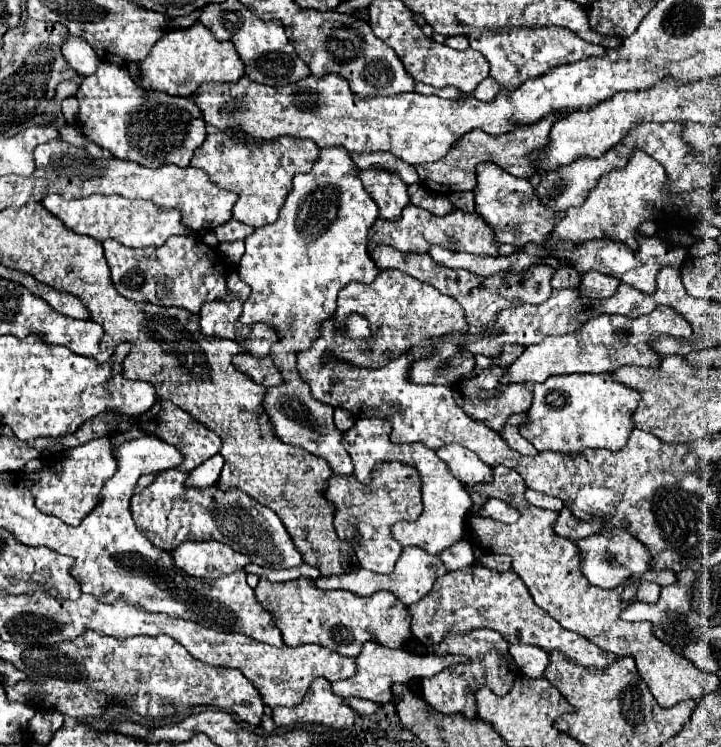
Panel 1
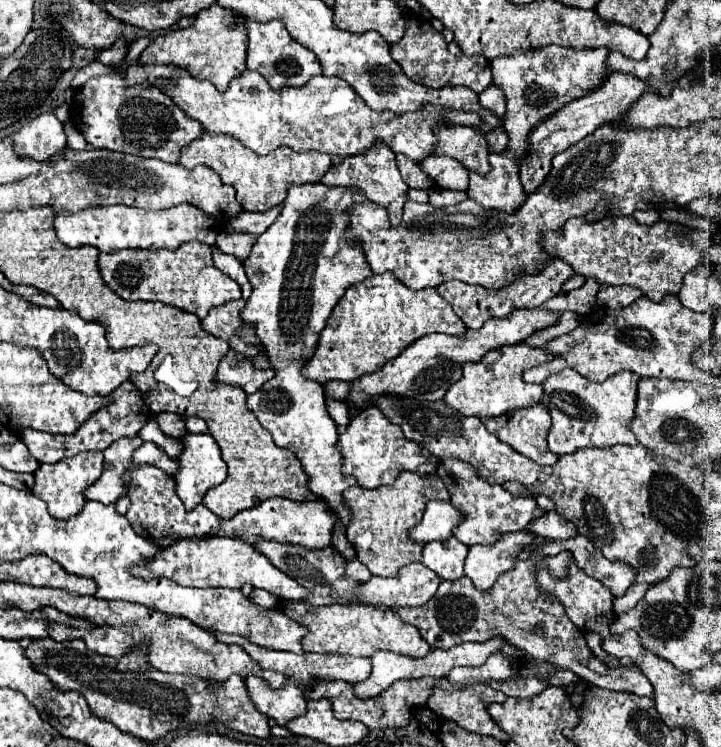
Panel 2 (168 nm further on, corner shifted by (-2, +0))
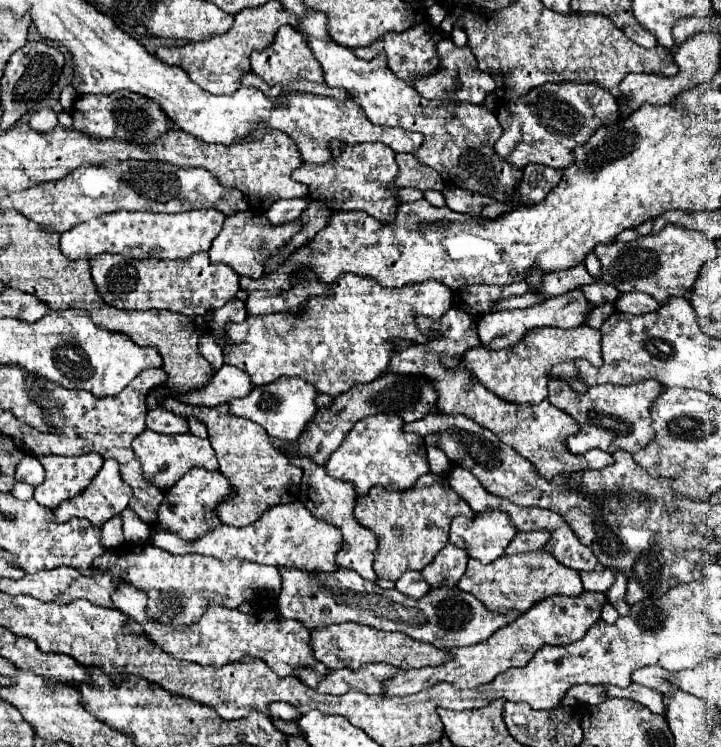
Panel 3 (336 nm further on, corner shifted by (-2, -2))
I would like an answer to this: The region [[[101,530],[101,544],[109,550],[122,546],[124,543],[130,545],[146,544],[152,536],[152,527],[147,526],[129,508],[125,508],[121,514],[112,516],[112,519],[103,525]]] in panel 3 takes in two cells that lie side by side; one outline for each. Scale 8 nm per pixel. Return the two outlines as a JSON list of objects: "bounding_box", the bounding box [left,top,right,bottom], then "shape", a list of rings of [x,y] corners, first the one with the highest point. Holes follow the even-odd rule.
[{"bounding_box":[120,508,152,545],"shape":[[[125,508],[125,511],[120,515],[121,519],[123,519],[124,543],[130,545],[148,543],[150,536],[152,536],[152,527],[147,526],[147,524],[141,521],[139,516],[129,508]]]},{"bounding_box":[101,514,124,549],"shape":[[[120,514],[112,516],[102,527],[101,544],[105,548],[114,549],[124,545],[123,519]]]}]

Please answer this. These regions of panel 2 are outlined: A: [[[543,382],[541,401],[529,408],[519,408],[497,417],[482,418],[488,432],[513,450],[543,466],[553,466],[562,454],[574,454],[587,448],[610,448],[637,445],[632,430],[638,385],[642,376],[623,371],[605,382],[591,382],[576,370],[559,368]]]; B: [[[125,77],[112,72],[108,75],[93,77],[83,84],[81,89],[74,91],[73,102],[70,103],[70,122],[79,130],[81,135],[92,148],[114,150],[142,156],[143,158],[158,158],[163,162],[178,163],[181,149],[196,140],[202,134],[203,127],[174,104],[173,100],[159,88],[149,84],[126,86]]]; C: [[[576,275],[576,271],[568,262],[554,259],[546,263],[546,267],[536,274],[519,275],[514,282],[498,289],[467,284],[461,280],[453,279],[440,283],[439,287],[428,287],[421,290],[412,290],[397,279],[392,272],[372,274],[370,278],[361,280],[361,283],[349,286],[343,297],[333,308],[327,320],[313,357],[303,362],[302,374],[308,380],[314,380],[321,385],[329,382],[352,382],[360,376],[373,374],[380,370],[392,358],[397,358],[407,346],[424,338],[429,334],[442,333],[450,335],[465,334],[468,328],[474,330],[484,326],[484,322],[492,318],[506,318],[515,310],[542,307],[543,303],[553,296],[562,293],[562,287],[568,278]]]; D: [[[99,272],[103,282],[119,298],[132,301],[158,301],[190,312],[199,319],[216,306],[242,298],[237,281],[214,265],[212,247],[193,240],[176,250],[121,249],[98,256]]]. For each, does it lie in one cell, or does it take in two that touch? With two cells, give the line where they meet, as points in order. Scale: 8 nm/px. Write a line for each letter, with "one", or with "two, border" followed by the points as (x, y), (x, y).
A: two, border (541, 401), (551, 417), (551, 424), (546, 435), (548, 448), (559, 455)
B: one
C: two, border (436, 287), (438, 293), (448, 302), (454, 313), (467, 328)
D: one

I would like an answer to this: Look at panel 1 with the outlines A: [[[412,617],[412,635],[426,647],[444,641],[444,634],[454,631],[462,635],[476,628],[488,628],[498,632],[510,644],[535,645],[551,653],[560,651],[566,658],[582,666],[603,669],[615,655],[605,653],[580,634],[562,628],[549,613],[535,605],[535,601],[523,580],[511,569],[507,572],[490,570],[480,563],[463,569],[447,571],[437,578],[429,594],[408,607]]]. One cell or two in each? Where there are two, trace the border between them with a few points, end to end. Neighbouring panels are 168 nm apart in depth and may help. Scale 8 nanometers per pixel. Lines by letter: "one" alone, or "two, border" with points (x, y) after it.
A: one

